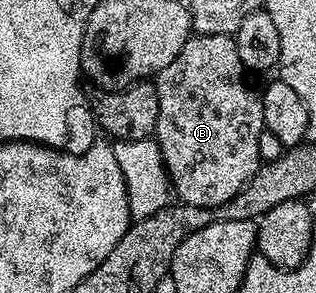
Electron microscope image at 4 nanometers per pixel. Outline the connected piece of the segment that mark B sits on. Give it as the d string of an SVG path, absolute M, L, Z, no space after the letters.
M193 34L182 46L178 58L156 73L158 90L158 122L154 139L161 150L163 171L168 171L171 191L177 201L190 206L216 208L242 191L250 178L260 169L258 138L264 133L260 96L244 81L246 69L238 58L238 46L232 36L222 34Z

